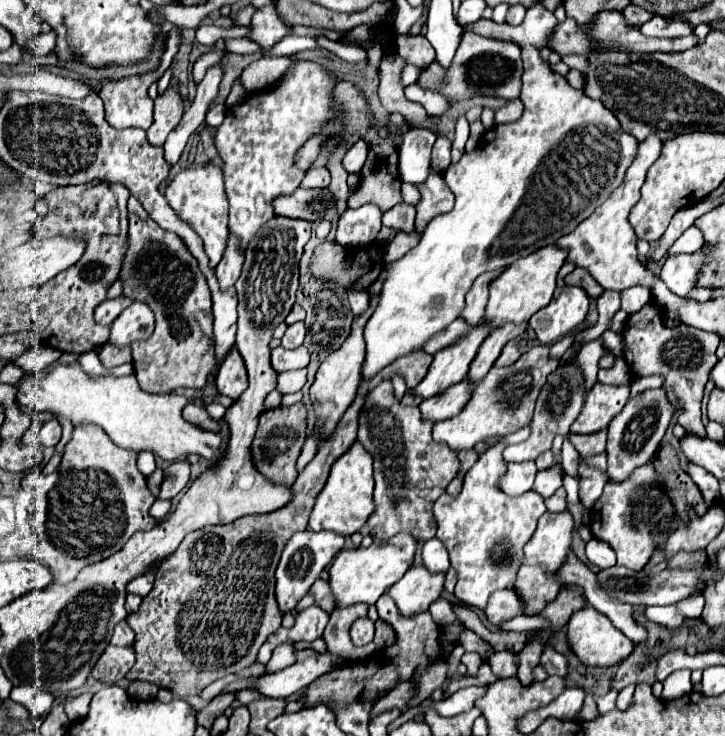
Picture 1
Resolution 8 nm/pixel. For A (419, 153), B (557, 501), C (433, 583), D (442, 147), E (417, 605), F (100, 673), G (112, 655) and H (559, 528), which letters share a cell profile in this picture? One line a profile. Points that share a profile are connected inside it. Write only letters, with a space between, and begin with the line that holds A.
A
B
C E
D
F G
H

